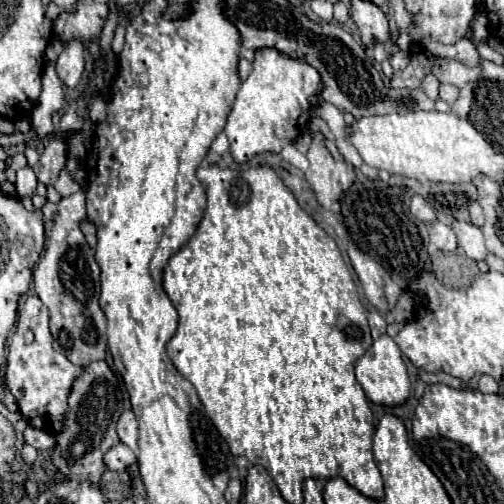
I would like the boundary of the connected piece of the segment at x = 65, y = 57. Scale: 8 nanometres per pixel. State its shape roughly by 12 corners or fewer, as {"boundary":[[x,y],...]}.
{"boundary":[[81,40],[63,42],[57,72],[65,86],[77,86],[85,70]]}

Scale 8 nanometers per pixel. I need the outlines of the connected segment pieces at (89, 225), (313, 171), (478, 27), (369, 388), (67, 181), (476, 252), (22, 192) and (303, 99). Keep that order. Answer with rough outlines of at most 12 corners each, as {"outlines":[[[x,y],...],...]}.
{"outlines":[[[89,218],[81,220],[87,244],[97,246],[97,228]],[[311,134],[307,182],[323,208],[355,180],[349,164],[333,160],[325,136]],[[477,14],[473,20],[473,40],[489,38],[487,16]],[[383,334],[355,364],[373,404],[411,394],[401,350]],[[61,172],[55,182],[55,190],[61,196],[71,196],[81,186],[69,176]],[[455,222],[459,246],[477,262],[489,250],[481,228]],[[29,168],[17,170],[17,196],[31,196],[37,178]],[[257,50],[225,134],[237,164],[307,132],[321,76]]]}

